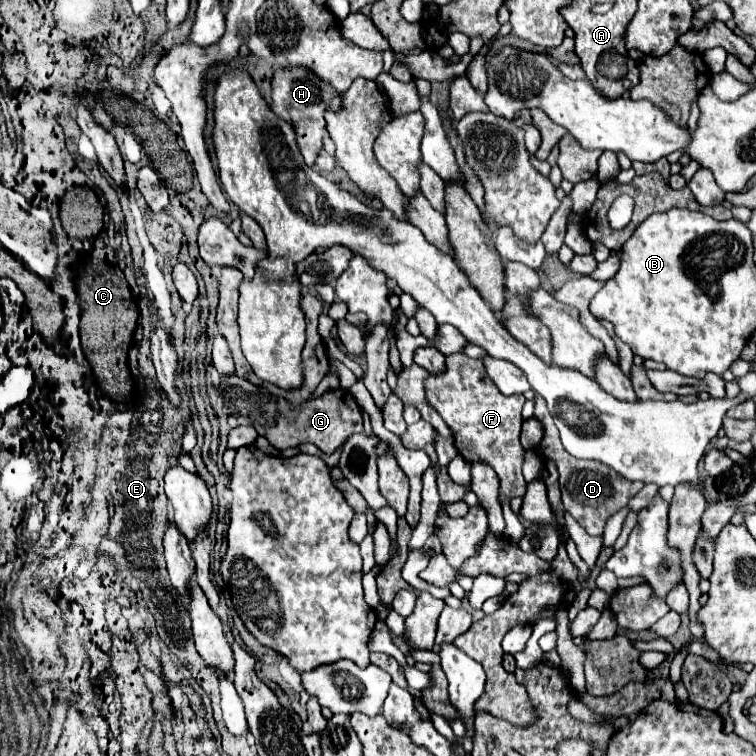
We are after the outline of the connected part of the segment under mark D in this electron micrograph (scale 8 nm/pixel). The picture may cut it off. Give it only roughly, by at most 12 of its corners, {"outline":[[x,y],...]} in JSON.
{"outline":[[545,400],[539,452],[559,472],[565,510],[591,534],[643,488],[561,446]]}

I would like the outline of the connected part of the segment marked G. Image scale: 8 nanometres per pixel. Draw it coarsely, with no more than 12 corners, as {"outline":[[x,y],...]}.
{"outline":[[233,374],[225,406],[279,450],[329,456],[363,430],[351,392],[293,406]]}

